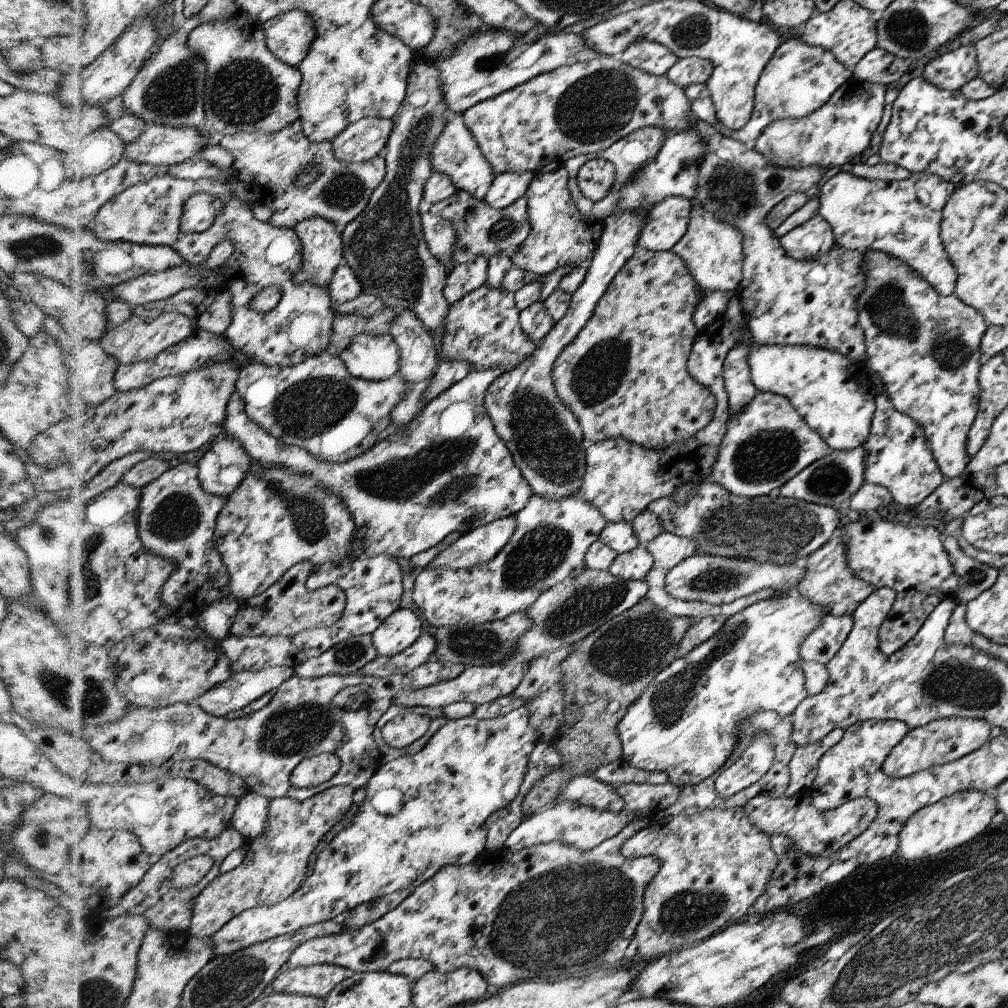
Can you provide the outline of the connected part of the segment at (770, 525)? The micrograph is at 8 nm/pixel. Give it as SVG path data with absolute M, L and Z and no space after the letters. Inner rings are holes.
M712 481L700 482L697 485L697 494L684 505L679 505L673 497L664 497L655 500L647 510L658 517L664 533L693 538L699 544L698 554L751 558L760 562L774 561L780 565L786 562L794 563L797 558L810 555L823 547L839 530L841 511L840 508L807 503L790 497L777 500L768 495L743 497L732 494L723 485Z

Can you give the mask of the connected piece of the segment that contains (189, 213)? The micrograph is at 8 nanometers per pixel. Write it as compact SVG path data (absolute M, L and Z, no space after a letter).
M200 193L193 196L187 202L184 218L181 220L182 230L185 233L208 231L214 226L218 215L226 205L225 200L210 193Z

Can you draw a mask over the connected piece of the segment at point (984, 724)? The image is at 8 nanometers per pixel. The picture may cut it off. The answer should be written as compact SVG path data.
M972 717L934 719L923 727L916 727L907 732L907 736L887 756L883 771L891 777L907 777L962 759L983 747L989 741L988 738L990 738L990 723L987 720Z

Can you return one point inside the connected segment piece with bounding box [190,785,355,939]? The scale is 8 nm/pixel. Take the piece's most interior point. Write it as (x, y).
(276, 866)

